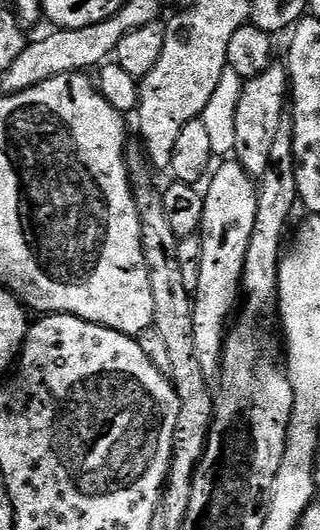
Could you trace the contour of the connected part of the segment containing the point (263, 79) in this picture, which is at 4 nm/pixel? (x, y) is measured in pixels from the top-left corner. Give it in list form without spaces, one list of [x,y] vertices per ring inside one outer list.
[[[273,64],[258,76],[247,79],[242,88],[242,96],[231,111],[232,114],[232,150],[235,161],[254,180],[258,180],[266,172],[266,164],[270,164],[270,147],[274,145],[274,135],[278,132],[278,124],[286,116],[286,107],[290,102],[290,83],[288,68],[284,64]]]

